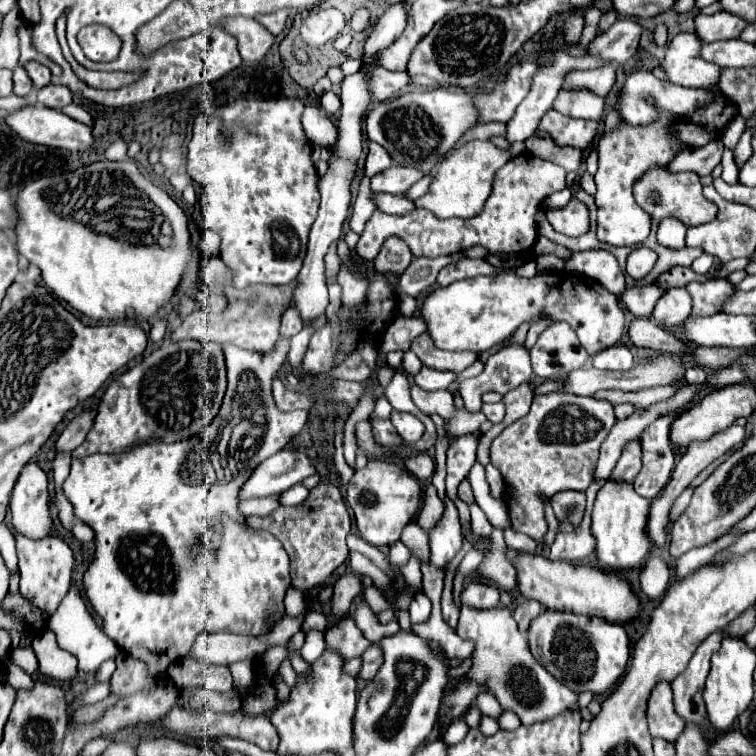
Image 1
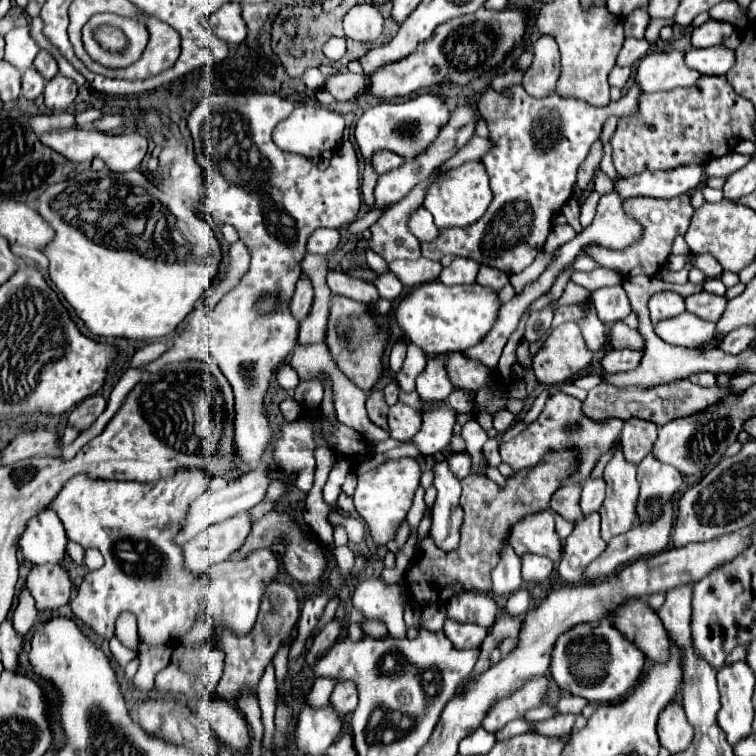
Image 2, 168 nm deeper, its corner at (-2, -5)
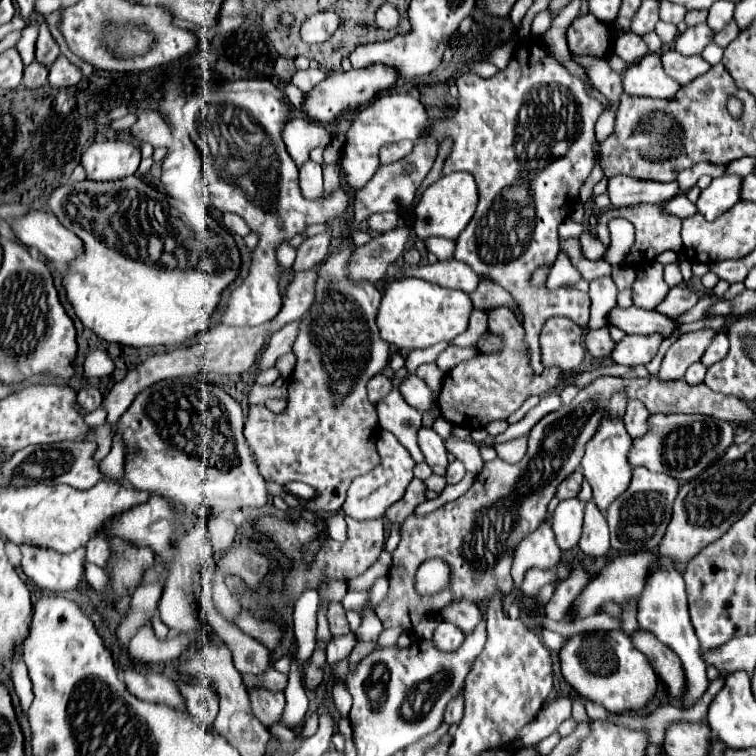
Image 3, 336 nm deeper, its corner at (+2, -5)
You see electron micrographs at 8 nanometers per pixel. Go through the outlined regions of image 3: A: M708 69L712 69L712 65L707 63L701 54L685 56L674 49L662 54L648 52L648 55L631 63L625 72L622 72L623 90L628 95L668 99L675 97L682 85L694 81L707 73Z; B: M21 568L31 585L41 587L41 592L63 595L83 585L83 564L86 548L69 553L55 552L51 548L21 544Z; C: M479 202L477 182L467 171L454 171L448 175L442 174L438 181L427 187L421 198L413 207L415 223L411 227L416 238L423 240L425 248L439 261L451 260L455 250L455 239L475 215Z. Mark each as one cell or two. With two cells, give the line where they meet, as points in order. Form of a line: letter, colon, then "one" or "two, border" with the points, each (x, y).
A: two, border (660, 54), (659, 60), (663, 71), (681, 85)
B: one
C: two, border (423, 240), (431, 235), (445, 236), (453, 240)

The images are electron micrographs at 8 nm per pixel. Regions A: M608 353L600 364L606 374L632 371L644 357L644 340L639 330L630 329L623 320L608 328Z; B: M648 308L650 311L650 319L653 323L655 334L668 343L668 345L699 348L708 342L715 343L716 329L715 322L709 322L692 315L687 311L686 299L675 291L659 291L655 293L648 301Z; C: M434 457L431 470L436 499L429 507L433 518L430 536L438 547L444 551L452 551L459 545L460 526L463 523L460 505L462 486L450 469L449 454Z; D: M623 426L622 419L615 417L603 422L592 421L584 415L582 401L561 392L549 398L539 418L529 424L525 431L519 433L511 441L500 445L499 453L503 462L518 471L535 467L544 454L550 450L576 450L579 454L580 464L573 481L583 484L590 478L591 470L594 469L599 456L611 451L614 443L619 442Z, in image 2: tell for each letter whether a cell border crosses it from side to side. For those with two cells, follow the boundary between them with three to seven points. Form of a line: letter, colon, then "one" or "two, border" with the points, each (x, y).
A: two, border (609, 348), (627, 347), (643, 349)
B: two, border (686, 311), (680, 312), (676, 316), (663, 318), (653, 324)
C: one
D: one

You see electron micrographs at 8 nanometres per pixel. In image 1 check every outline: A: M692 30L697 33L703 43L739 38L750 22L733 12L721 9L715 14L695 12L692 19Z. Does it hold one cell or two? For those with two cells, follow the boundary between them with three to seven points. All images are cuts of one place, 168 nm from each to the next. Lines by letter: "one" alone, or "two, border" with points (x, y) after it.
A: one

